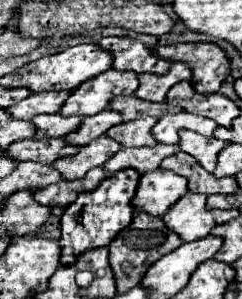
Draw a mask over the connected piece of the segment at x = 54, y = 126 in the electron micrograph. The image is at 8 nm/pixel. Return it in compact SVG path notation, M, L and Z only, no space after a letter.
M58 113L38 115L30 123L36 127L34 137L66 137L74 129L78 129L82 117L62 117Z

